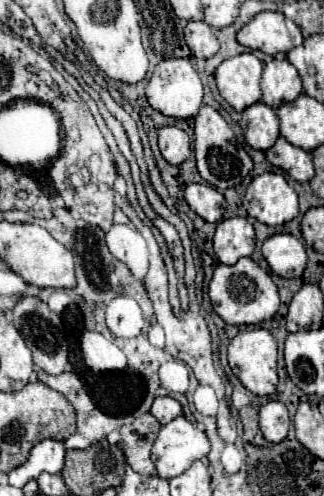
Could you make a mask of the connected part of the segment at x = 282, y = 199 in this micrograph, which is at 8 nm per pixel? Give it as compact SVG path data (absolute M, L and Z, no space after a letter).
M266 172L246 188L242 202L248 216L268 226L282 226L298 216L298 196L282 174Z

